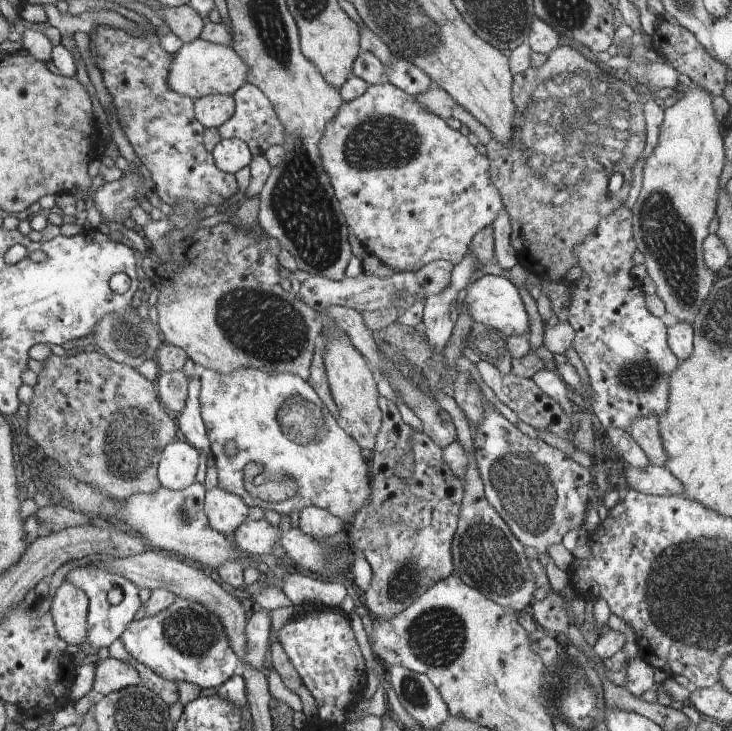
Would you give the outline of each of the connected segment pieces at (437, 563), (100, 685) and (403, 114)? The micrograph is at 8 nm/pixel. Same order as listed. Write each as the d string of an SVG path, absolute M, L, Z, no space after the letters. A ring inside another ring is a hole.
M381 398L382 428L378 432L378 450L371 456L370 474L373 475L373 497L362 507L350 522L354 544L361 550L373 572L370 588L362 597L372 617L389 619L414 604L431 586L453 574L453 543L460 524L462 484L446 466L444 449L438 446L429 434L419 433L410 427L406 417L402 418L394 401ZM404 454L412 454L415 465L413 473L404 478L398 474L399 463Z
M104 654L96 664L93 694L101 697L143 682L140 673L132 665Z
M394 83L384 86L382 92L376 92L376 86L380 86L380 84L369 85L369 89L361 97L345 102L344 106L340 108L340 112L327 126L324 136L320 140L321 159L341 204L342 214L345 214L345 221L349 222L351 232L354 232L360 240L366 253L377 256L384 266L395 273L417 272L437 260L449 260L454 266L464 260L466 254L470 252L469 246L478 232L485 226L492 225L494 216L498 216L504 208L504 199L500 198L498 190L494 192L494 188L490 188L491 176L488 176L488 162L491 162L491 160L488 160L487 156L482 156L470 144L468 137L460 134L456 129L448 128L448 124L437 114L422 108L414 95L408 94Z

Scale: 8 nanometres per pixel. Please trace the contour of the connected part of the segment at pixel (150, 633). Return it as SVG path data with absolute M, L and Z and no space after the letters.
M176 597L168 608L151 617L131 622L120 640L136 661L147 666L151 675L169 681L186 681L201 688L217 688L241 666L239 655L228 646L228 635L221 619L202 603Z

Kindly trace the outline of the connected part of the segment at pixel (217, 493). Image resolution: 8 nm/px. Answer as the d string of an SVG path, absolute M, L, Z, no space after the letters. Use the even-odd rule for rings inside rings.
M218 486L205 492L204 512L209 525L227 538L248 519L249 507L243 498Z

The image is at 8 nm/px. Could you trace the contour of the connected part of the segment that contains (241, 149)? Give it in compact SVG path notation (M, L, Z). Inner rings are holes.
M234 137L222 139L212 154L217 167L228 174L242 170L244 166L249 166L250 161L253 160L248 143Z

